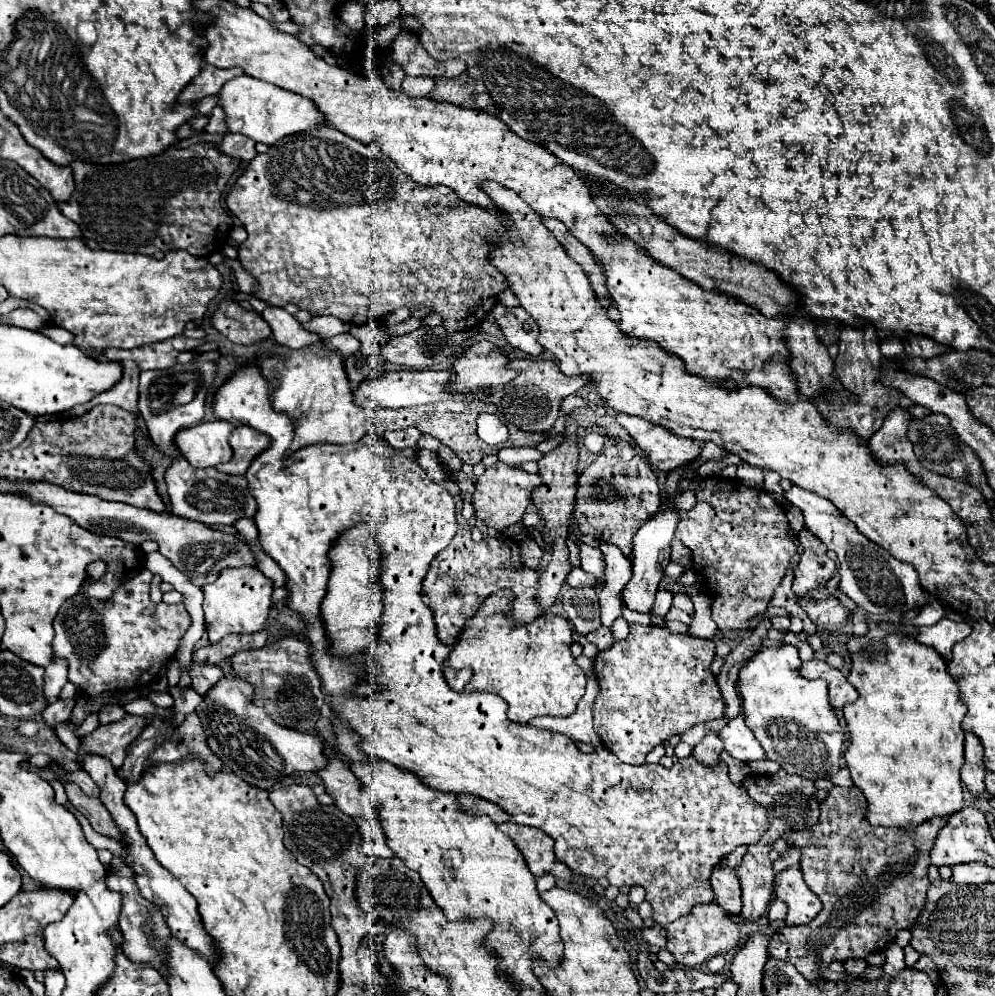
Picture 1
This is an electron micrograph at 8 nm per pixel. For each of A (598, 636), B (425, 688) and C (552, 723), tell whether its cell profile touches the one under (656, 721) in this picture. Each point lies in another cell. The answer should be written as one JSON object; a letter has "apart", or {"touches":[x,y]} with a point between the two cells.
{"A":{"touches":[609,646]},"B":{"touches":[619,758]},"C":{"touches":[592,711]}}

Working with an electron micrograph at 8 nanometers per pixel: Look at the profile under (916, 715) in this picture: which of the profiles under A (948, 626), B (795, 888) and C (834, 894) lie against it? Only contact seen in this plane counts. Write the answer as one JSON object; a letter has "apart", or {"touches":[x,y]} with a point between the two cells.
{"A":{"touches":[934,648]},"B":"apart","C":{"touches":[890,826]}}

